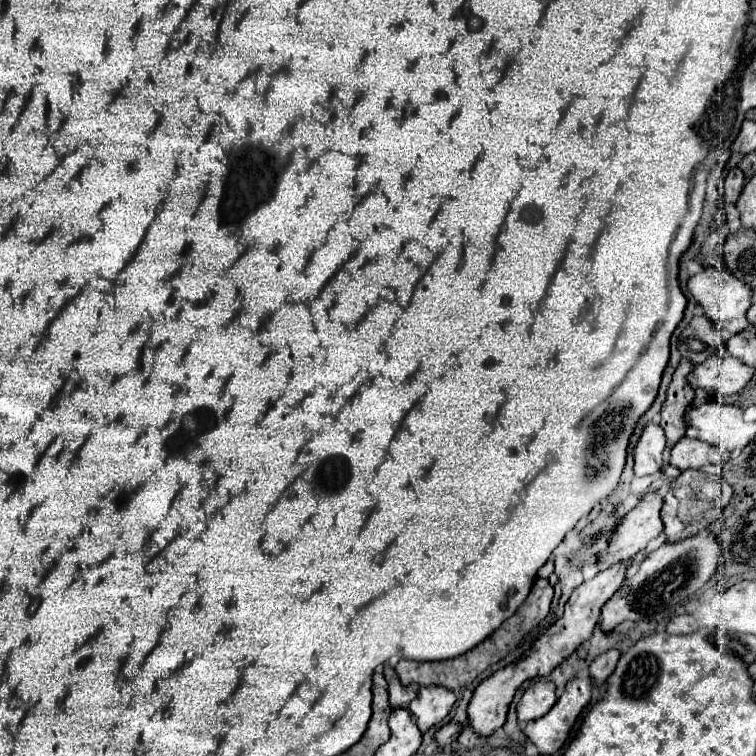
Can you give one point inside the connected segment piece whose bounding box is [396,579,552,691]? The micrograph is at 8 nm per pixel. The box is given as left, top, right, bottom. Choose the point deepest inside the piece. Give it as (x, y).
(460, 670)

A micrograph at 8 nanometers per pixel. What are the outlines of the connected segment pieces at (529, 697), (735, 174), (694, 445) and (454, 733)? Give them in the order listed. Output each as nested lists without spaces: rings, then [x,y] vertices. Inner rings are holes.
[[[544,681],[532,683],[532,685],[524,691],[522,699],[520,699],[518,705],[516,705],[518,723],[524,725],[526,721],[534,721],[534,719],[546,715],[546,713],[552,709],[554,701],[558,699],[554,689],[556,689],[554,683],[544,683]]]
[[[734,167],[728,171],[728,175],[724,177],[724,199],[726,203],[734,203],[742,191],[742,185],[744,185],[744,173]]]
[[[682,437],[672,447],[670,453],[672,453],[670,463],[680,471],[700,469],[702,465],[708,465],[708,463],[722,463],[722,453],[718,453],[714,445],[708,445],[700,439],[690,439],[690,437]]]
[[[446,723],[436,731],[434,739],[436,739],[438,747],[444,747],[444,745],[450,745],[458,737],[458,733],[460,733],[460,727],[456,723]]]

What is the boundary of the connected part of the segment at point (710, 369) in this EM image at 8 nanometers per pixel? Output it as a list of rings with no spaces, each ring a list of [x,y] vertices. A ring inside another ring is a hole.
[[[710,355],[704,363],[696,365],[690,375],[688,383],[706,389],[720,389],[722,395],[732,395],[742,391],[742,387],[752,379],[754,367],[744,365],[740,359],[730,355]]]

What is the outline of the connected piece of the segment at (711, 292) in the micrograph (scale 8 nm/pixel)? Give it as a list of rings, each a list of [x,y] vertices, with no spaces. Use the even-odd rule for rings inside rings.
[[[706,267],[704,271],[692,275],[688,279],[688,291],[692,297],[698,301],[698,305],[704,309],[704,315],[712,321],[712,325],[717,325],[721,333],[727,339],[736,335],[738,331],[750,329],[750,323],[746,319],[746,311],[752,305],[752,291],[746,283],[736,279],[732,273],[718,273],[712,267]]]

